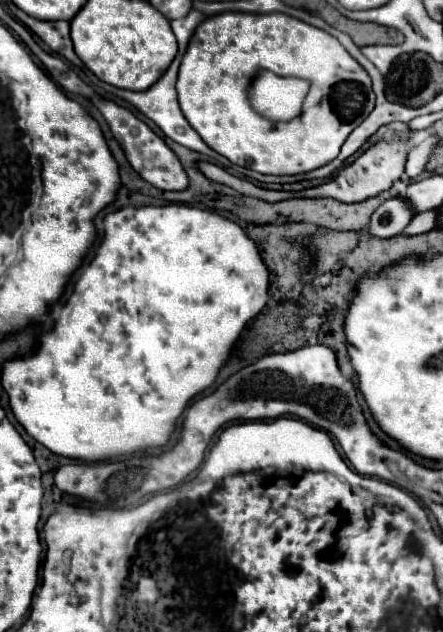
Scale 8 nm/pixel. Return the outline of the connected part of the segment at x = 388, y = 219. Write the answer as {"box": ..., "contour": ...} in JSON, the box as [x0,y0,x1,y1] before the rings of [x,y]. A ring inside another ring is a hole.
{"box":[369,195,417,237],"contour":[[[397,195],[389,201],[385,201],[371,217],[369,233],[375,237],[393,237],[403,233],[403,229],[409,225],[409,221],[417,215],[413,205],[403,195]]]}

